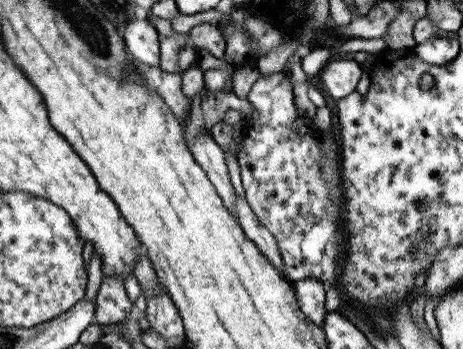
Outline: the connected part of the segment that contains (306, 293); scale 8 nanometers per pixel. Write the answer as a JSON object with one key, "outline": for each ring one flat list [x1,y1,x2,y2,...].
{"outline":[[311,277,301,279,293,284,295,295,299,299,297,304,304,317,323,329,328,314,325,310,325,292,328,285,317,281,317,279,311,279]]}

